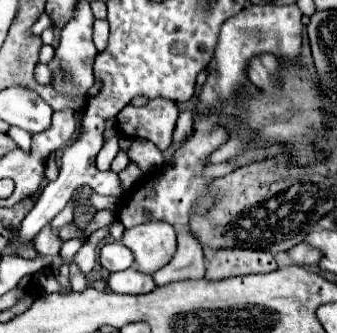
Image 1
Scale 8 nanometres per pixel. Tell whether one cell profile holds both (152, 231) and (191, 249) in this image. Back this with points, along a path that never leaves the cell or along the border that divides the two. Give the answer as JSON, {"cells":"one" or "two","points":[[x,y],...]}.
{"cells":"two","points":[[152,275],[163,268],[163,266],[169,264],[171,258],[175,255],[178,244],[177,230]]}

